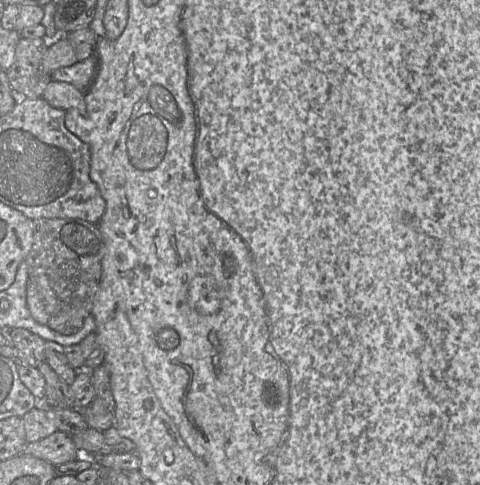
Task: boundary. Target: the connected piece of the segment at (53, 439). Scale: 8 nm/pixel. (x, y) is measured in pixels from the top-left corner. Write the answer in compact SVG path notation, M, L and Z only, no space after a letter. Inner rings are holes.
M60 430L41 440L27 443L23 453L42 459L55 467L80 455L71 436Z

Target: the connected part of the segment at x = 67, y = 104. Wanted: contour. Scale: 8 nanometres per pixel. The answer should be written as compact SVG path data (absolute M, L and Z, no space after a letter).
M52 80L44 90L42 98L54 108L65 111L76 109L79 114L88 117L84 93L70 83Z

